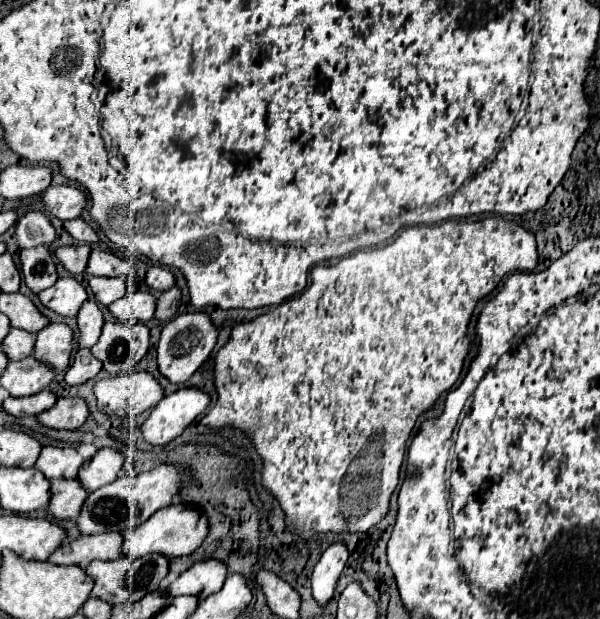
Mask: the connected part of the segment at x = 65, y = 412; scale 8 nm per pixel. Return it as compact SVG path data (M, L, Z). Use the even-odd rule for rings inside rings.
M58 398L48 412L38 414L38 420L48 428L76 430L88 420L88 416L88 404L82 398Z

